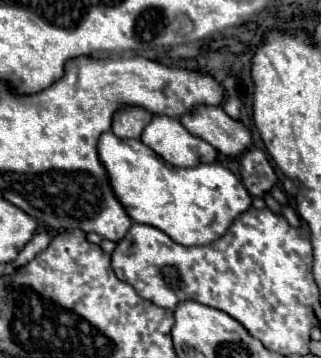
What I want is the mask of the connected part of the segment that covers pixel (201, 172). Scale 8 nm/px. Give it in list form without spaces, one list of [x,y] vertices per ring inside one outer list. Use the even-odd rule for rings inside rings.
[[[111,131],[101,133],[97,153],[125,213],[135,223],[163,229],[179,245],[207,245],[219,239],[233,219],[251,205],[251,195],[243,183],[223,165],[199,163],[187,169],[173,167],[145,143],[115,137]]]

